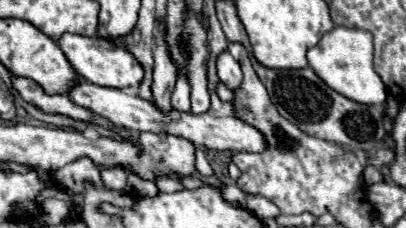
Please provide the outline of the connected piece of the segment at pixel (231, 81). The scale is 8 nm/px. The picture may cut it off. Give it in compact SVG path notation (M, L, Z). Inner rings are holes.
M222 51L218 55L218 61L216 61L216 71L218 71L218 77L220 81L228 87L228 89L236 89L240 83L242 83L242 71L240 71L240 63L228 53L228 51Z

